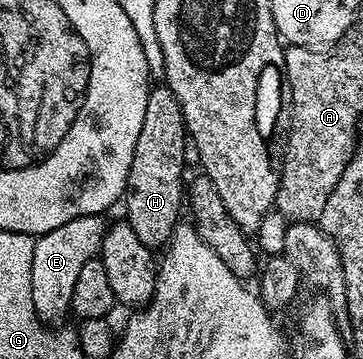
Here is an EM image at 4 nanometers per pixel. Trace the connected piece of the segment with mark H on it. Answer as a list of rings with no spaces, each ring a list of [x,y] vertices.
[[[167,83],[153,84],[148,90],[148,98],[146,99],[146,116],[142,118],[142,131],[138,131],[138,143],[134,143],[134,155],[130,163],[130,175],[126,179],[126,187],[124,188],[124,196],[122,198],[122,206],[124,205],[124,213],[126,216],[126,223],[134,231],[134,235],[138,235],[138,239],[142,239],[142,243],[146,243],[146,247],[153,251],[160,251],[167,246],[168,241],[172,237],[173,231],[176,230],[180,217],[180,205],[182,209],[182,202],[186,197],[186,177],[184,181],[184,172],[186,166],[183,161],[183,145],[186,138],[186,130],[184,127],[184,116],[182,115],[182,107],[178,107],[178,99],[174,99],[174,91],[170,91]]]

